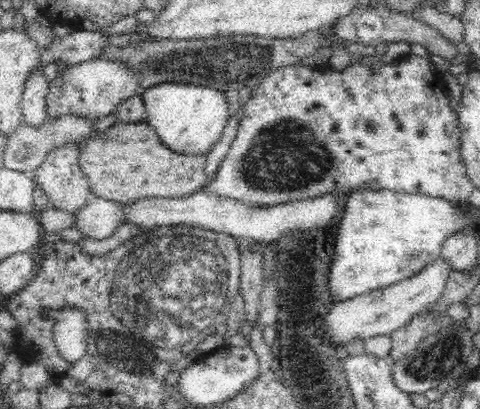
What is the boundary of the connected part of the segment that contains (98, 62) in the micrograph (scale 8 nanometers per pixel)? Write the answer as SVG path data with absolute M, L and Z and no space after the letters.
M97 56L90 61L67 67L62 75L50 82L49 88L46 96L47 121L53 122L63 114L76 114L88 120L96 120L114 114L123 100L135 95L138 78L136 72L130 70L126 64Z

